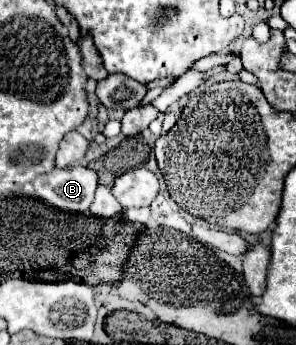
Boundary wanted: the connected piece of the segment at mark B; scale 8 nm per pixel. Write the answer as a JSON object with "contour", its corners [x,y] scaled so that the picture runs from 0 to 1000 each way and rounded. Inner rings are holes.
{"contour":[[[260,478],[226,490],[179,490],[111,525],[118,565],[206,612],[287,617],[328,548],[328,501],[301,484]]]}

